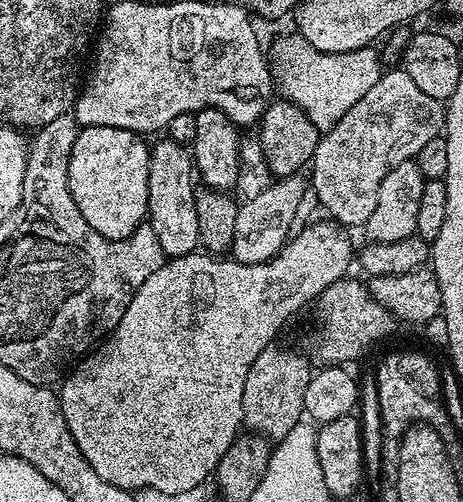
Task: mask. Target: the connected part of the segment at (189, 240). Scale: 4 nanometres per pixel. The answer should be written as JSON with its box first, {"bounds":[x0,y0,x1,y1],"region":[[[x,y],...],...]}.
{"bounds":[148,137,199,259],"region":[[[162,137],[158,144],[150,147],[148,165],[148,225],[160,241],[160,249],[167,259],[195,254],[199,250],[199,222],[196,221],[196,172],[191,148]]]}

